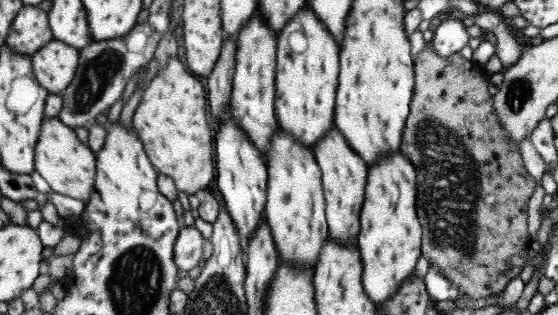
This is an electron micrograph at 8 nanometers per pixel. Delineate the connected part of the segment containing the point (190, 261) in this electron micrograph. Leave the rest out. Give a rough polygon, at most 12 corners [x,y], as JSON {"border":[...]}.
{"border":[[194,225],[180,228],[174,263],[182,271],[198,266],[205,239]]}

